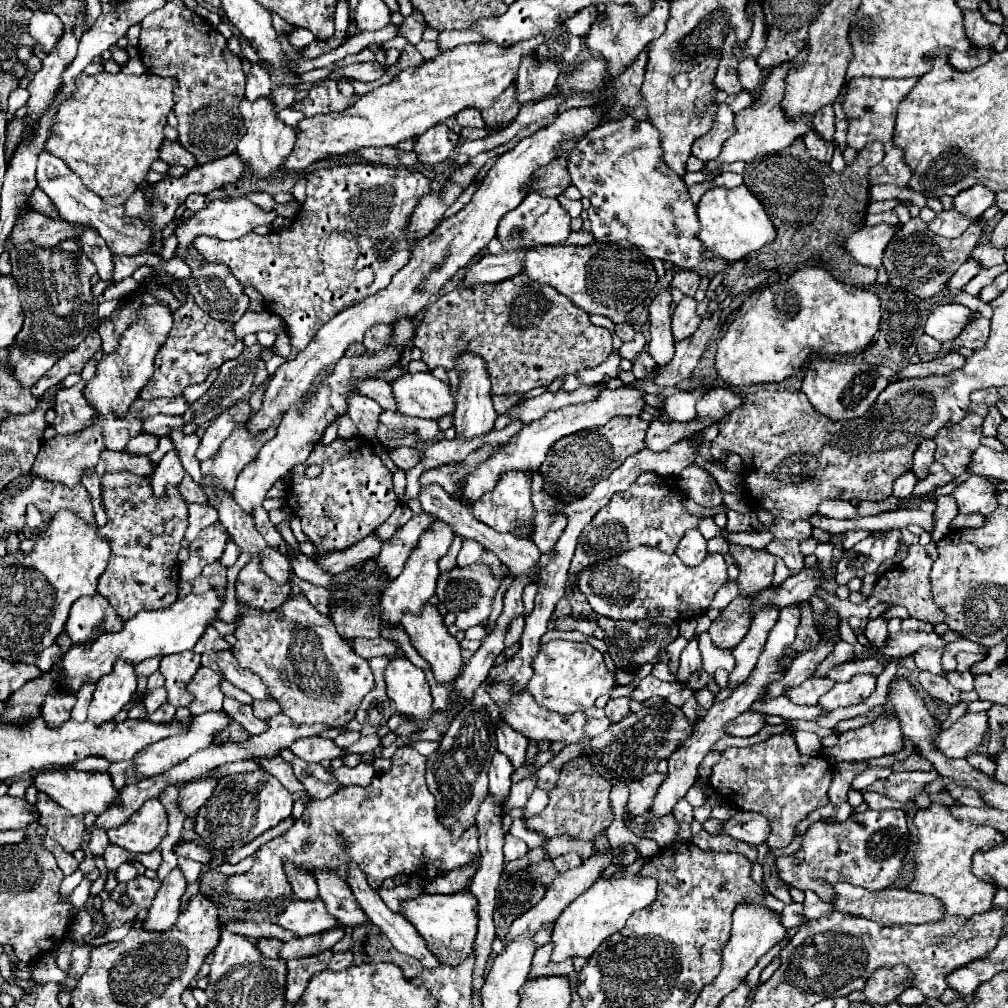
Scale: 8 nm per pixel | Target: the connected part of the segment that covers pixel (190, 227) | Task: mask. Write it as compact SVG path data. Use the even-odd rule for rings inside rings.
M240 197L240 199L230 199L230 201L212 201L208 207L204 207L202 211L198 211L192 219L184 221L178 225L176 229L176 237L178 237L178 251L184 251L184 243L194 241L194 237L198 235L210 235L210 237L218 237L218 239L238 239L246 233L250 233L254 227L258 225L270 225L276 219L274 211L262 211L258 205L254 205L252 201Z

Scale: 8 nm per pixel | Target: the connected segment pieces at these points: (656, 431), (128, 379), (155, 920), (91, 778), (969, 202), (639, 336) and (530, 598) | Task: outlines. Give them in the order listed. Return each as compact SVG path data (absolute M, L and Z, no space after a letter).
M692 419L688 423L678 423L678 421L652 421L650 429L646 433L646 447L652 451L662 451L668 449L672 443L686 439L688 435L700 433L702 429L706 429L708 425L712 425L714 421L710 419Z
M150 303L138 309L140 319L138 323L130 323L126 331L120 335L118 345L112 353L104 353L102 359L96 363L96 375L90 383L86 383L86 399L100 407L100 411L108 411L108 407L120 407L120 411L128 411L132 401L138 397L144 383L154 373L154 359L158 349L164 345L168 331L172 329L172 313L170 307L164 303Z
M178 867L172 869L166 879L162 879L152 907L148 909L148 917L144 919L146 931L166 931L172 927L172 923L176 923L180 915L180 899L186 891L186 885L188 883Z
M48 769L38 771L36 789L50 795L58 805L68 809L72 815L86 815L86 813L104 813L108 807L120 803L120 791L114 787L110 773L84 773L84 771L62 771L62 769Z
M970 187L954 197L954 209L968 219L978 219L994 203L994 193L986 187Z
M636 333L634 341L624 343L624 345L618 349L620 359L628 359L628 361L632 361L644 347L646 347L646 335L644 335L644 333Z
M526 585L526 587L524 587L524 595L522 595L522 601L524 601L524 615L530 615L530 611L532 611L536 591L538 591L538 585Z

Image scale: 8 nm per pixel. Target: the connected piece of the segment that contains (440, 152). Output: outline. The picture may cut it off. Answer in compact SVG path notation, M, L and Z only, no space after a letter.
M436 123L436 127L430 127L426 133L414 137L414 153L420 163L436 165L446 161L450 151L456 147L458 139L460 137L444 123Z

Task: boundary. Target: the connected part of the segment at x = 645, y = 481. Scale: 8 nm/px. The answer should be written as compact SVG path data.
M654 473L640 475L626 491L614 493L608 505L604 505L592 519L592 523L582 531L570 571L578 575L582 567L590 567L600 559L620 555L638 545L654 547L664 553L674 553L676 543L682 539L684 531L696 529L702 517L688 515L684 511L684 493L678 487L668 487L666 481Z

